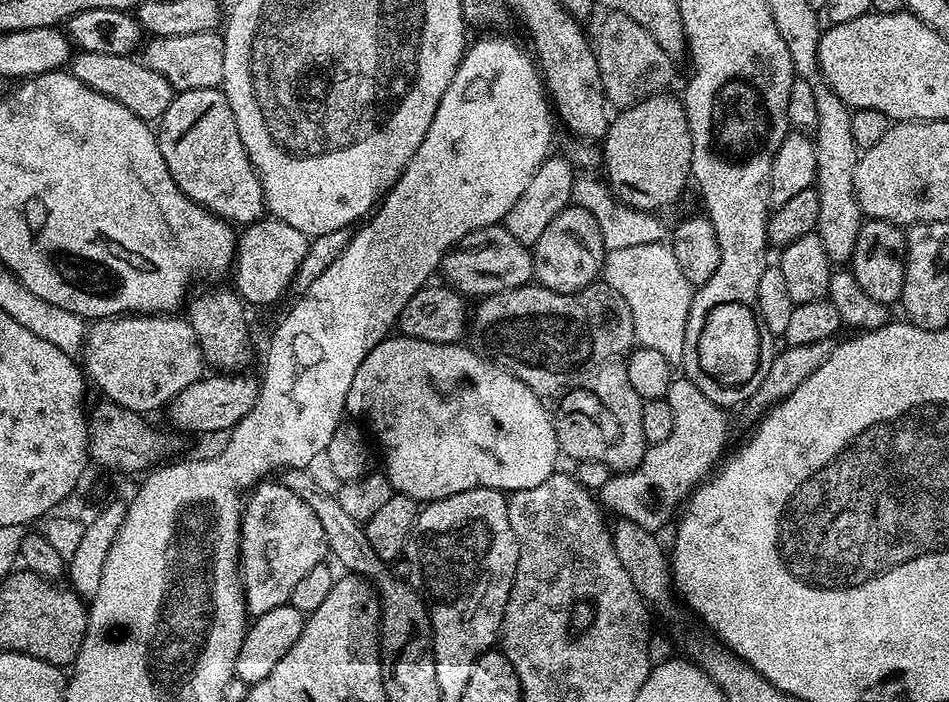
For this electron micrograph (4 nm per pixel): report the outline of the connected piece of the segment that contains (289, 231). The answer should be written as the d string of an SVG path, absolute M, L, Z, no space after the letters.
M261 218L247 225L239 233L234 257L234 288L240 299L249 305L272 304L284 291L287 293L298 266L302 266L302 258L306 258L308 241L302 230L294 230L294 226L286 226L286 222L275 218Z

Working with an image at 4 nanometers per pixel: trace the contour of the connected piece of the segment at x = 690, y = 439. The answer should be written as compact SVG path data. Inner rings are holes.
M673 379L666 398L670 402L670 410L674 410L676 425L672 433L663 442L647 445L637 468L615 473L598 493L605 505L613 504L616 508L640 504L638 523L650 533L657 531L656 523L660 516L668 516L672 511L675 513L682 502L691 496L693 488L713 471L714 465L725 455L724 443L728 440L725 409L710 402L710 398L706 398L706 394L702 394L692 380Z

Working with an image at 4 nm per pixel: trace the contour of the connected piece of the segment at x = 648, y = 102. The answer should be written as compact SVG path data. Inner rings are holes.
M668 95L651 96L634 106L617 111L611 117L608 133L602 141L602 165L604 164L604 172L608 175L607 183L615 189L618 200L638 211L659 213L660 208L674 203L683 194L684 186L691 177L693 143L686 122L684 101L677 97L675 100Z

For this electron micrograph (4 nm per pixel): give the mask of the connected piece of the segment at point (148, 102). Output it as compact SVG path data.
M77 51L70 60L70 71L78 82L90 86L98 94L106 94L106 98L114 98L114 102L122 102L126 110L138 114L138 118L149 122L159 121L164 111L170 106L174 89L170 81L158 74L139 59L118 54L94 54Z

